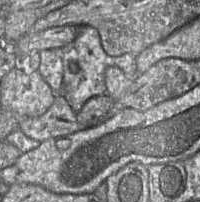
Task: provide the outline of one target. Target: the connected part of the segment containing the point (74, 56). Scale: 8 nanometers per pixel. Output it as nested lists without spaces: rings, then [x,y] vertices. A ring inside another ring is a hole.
[[[90,25],[79,27],[77,37],[73,42],[62,48],[63,50],[63,94],[75,112],[79,112],[83,105],[93,96],[106,94],[105,72],[110,66],[117,66],[130,79],[135,79],[137,73],[136,56],[125,53],[119,56],[108,55],[102,47],[99,32]],[[77,65],[80,70],[77,71]]]

